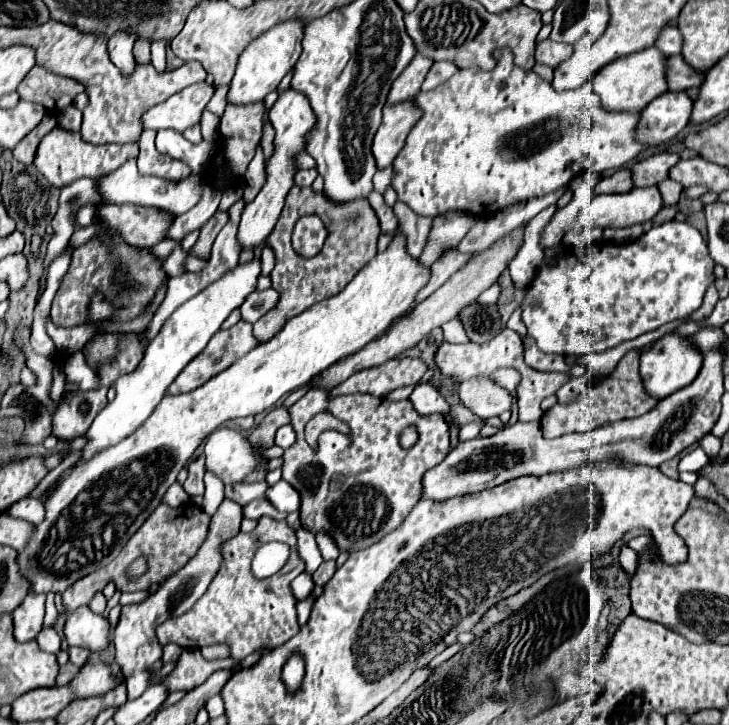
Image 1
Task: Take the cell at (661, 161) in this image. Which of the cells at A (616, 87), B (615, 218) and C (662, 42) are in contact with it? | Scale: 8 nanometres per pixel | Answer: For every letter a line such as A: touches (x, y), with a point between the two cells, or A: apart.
A: apart
B: touches (646, 186)
C: apart

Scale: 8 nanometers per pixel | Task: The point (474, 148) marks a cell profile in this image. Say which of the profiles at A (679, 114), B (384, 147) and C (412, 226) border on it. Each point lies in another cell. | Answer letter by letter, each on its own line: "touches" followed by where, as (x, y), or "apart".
A: touches (634, 133)
B: touches (409, 131)
C: touches (413, 210)

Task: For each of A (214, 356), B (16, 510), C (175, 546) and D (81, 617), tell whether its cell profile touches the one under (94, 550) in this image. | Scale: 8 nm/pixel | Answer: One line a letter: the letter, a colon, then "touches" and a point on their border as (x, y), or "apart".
A: touches (215, 375)
B: touches (45, 513)
C: touches (117, 555)
D: apart

